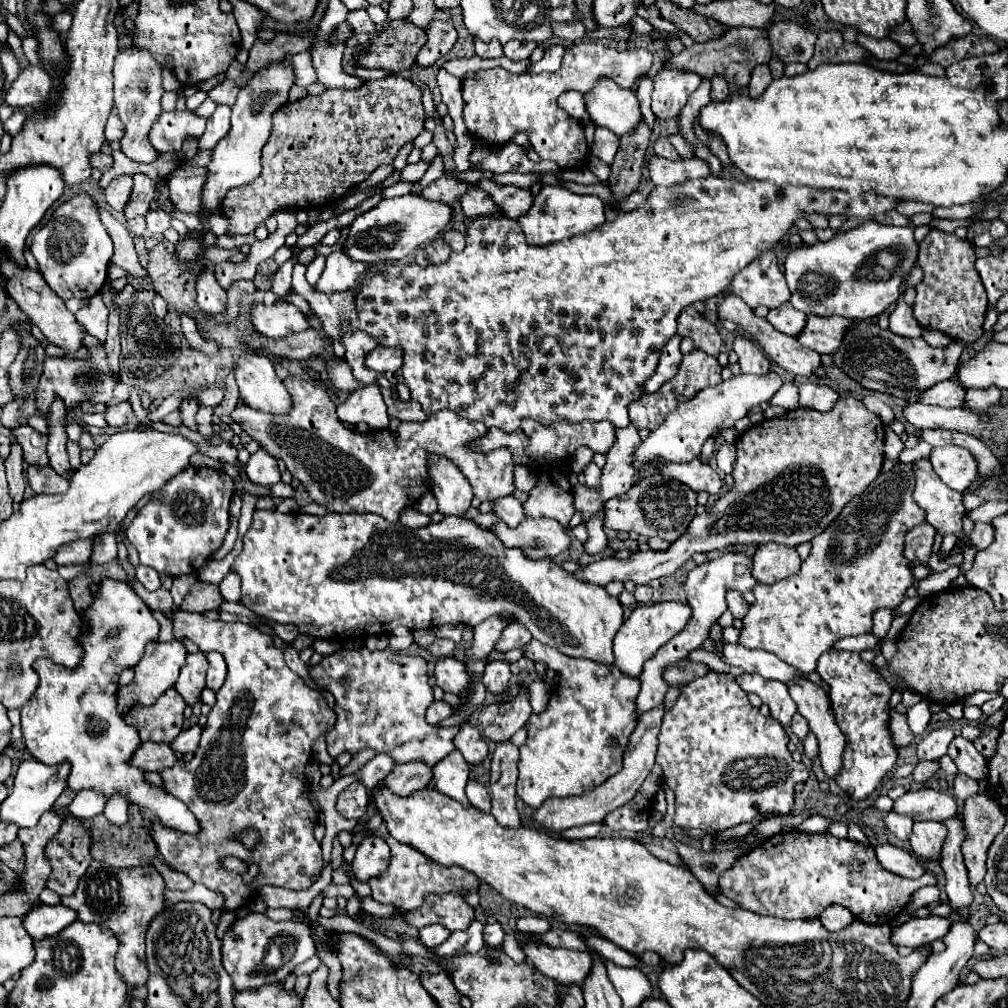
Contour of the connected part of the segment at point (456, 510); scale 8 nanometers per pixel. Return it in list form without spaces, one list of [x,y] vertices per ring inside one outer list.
[[[431,453],[431,457],[427,457],[427,473],[431,491],[439,501],[439,513],[463,515],[471,507],[471,485],[453,461]]]

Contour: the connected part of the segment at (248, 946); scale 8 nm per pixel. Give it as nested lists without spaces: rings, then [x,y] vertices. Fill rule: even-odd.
[[[249,913],[247,917],[237,919],[233,923],[233,927],[227,929],[227,933],[221,941],[221,961],[223,961],[225,971],[231,975],[235,989],[243,991],[243,989],[261,987],[265,983],[283,981],[297,965],[311,959],[315,955],[315,943],[311,941],[311,933],[307,933],[307,929],[309,929],[307,923],[293,923],[293,921],[275,923],[269,917],[265,917],[263,913]],[[271,943],[279,945],[279,949],[283,949],[283,953],[293,953],[293,957],[287,959],[277,969],[271,969],[269,965],[265,965],[265,955],[267,955]]]

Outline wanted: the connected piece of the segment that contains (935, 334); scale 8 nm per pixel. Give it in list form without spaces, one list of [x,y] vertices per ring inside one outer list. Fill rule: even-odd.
[[[923,331],[921,337],[923,337],[929,345],[933,345],[933,347],[947,347],[947,345],[951,343],[951,339],[949,339],[947,335],[939,333],[939,331]]]

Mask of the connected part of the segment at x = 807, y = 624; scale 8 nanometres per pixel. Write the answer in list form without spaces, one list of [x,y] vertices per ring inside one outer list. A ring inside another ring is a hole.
[[[897,463],[891,471],[881,471],[879,477],[863,491],[863,495],[855,497],[855,501],[851,501],[851,505],[847,505],[847,509],[843,509],[843,513],[839,513],[839,517],[829,525],[829,529],[825,533],[821,533],[819,537],[815,537],[811,541],[811,555],[807,557],[807,561],[801,563],[801,569],[797,575],[791,575],[783,581],[777,581],[773,585],[757,585],[757,589],[753,591],[757,601],[749,607],[747,615],[743,617],[743,627],[741,627],[741,635],[739,635],[739,643],[743,647],[749,647],[749,649],[765,649],[773,655],[777,655],[781,661],[789,663],[791,667],[797,667],[801,673],[811,673],[815,671],[817,667],[817,659],[821,657],[821,653],[829,651],[833,647],[835,641],[843,639],[843,637],[849,637],[849,635],[863,635],[863,633],[871,633],[871,627],[873,627],[873,611],[879,609],[879,607],[889,607],[889,609],[895,609],[901,605],[901,601],[905,599],[905,591],[913,585],[913,577],[911,577],[911,567],[909,567],[909,561],[905,559],[903,555],[903,541],[905,541],[905,533],[911,531],[915,525],[923,523],[925,521],[925,513],[923,509],[917,505],[917,501],[913,499],[913,489],[915,489],[915,473],[913,473],[913,463]]]

